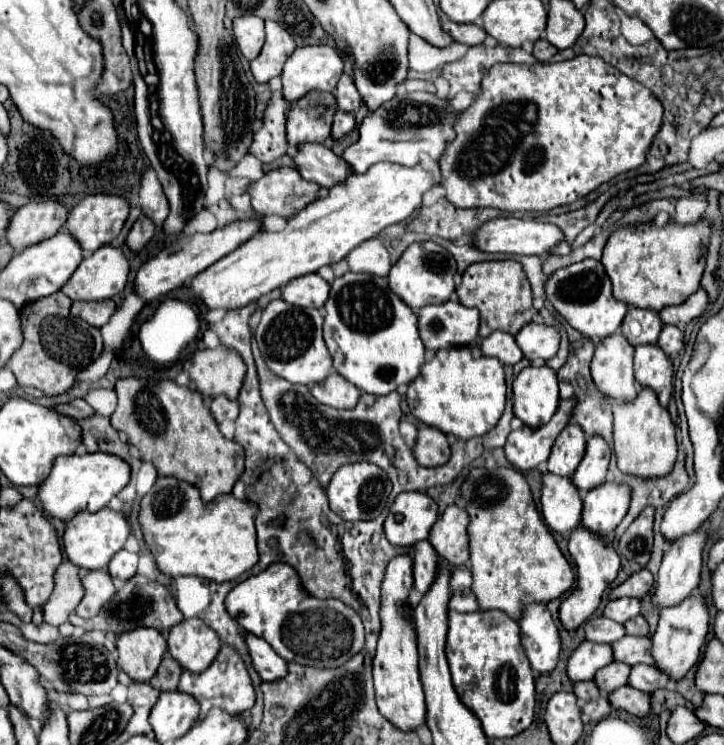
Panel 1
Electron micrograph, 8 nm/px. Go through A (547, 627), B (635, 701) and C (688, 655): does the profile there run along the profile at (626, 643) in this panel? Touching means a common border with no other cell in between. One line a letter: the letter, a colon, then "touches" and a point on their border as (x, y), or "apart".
A: apart
B: apart
C: touches (651, 650)

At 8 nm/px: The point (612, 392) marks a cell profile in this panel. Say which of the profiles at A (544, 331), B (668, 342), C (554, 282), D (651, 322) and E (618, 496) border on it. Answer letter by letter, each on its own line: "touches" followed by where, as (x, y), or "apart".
A: apart
B: apart
C: touches (606, 335)
D: touches (626, 339)
E: apart

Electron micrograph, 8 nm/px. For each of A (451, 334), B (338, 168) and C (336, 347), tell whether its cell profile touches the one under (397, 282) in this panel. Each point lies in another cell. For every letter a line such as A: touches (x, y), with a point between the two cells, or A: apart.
A: touches (436, 303)
B: apart
C: touches (399, 296)

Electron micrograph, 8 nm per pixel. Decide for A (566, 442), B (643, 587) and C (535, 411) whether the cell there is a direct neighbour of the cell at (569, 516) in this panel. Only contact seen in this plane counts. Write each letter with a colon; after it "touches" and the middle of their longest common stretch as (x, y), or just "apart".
A: touches (556, 474)
B: apart
C: apart

